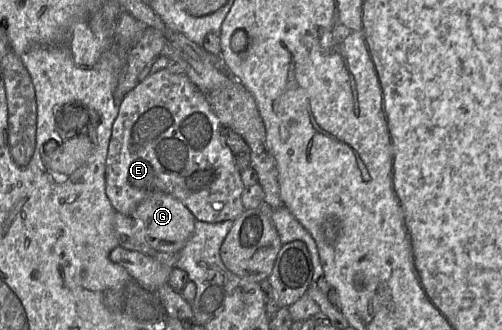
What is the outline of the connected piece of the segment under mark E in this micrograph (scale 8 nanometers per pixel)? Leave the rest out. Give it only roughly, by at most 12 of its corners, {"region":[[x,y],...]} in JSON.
{"region":[[161,69],[122,99],[106,194],[234,221],[245,186],[206,94]]}

